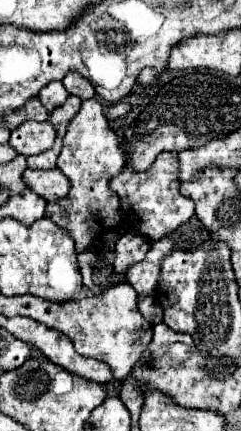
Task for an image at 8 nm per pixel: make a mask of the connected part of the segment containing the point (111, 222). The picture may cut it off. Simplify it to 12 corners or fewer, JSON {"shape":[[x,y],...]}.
{"shape":[[102,103],[66,129],[58,169],[70,193],[44,217],[106,267],[130,225],[108,181],[124,153]]}

